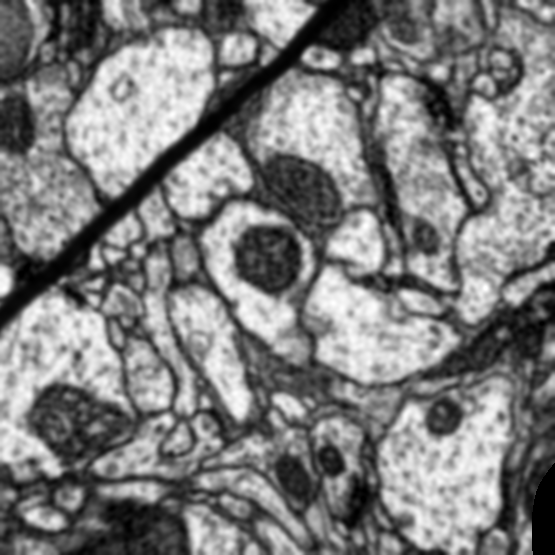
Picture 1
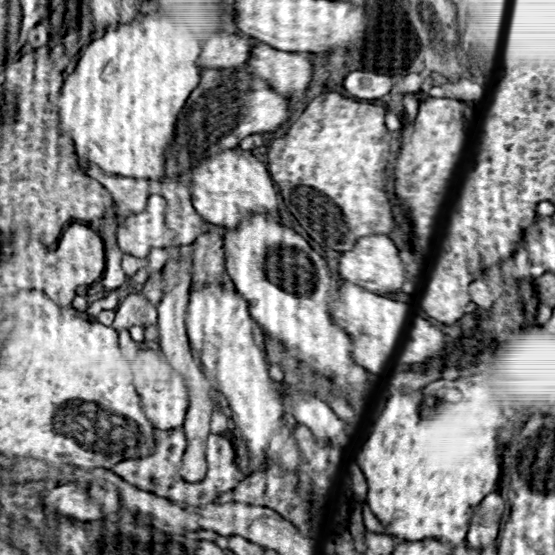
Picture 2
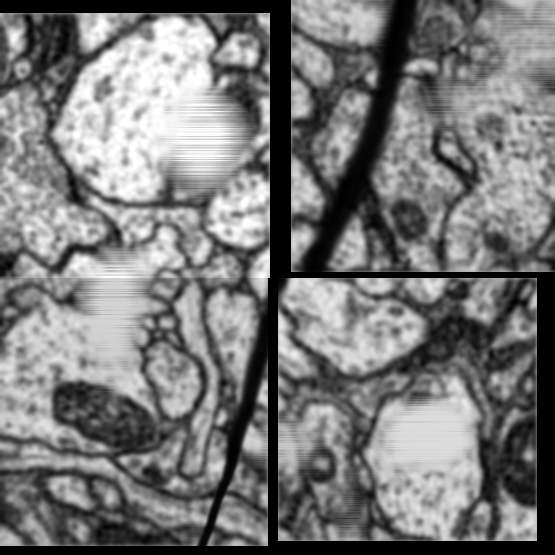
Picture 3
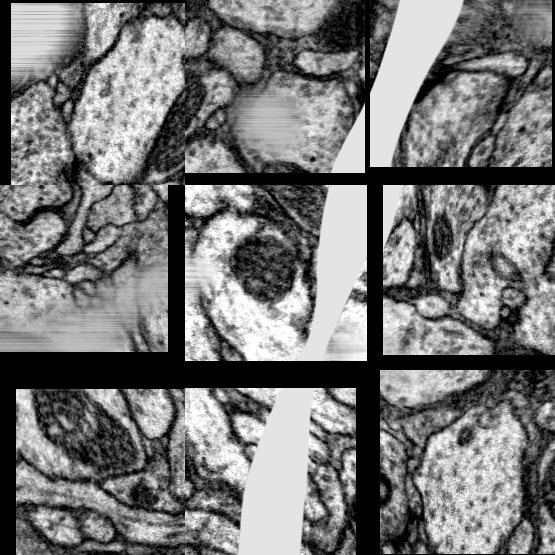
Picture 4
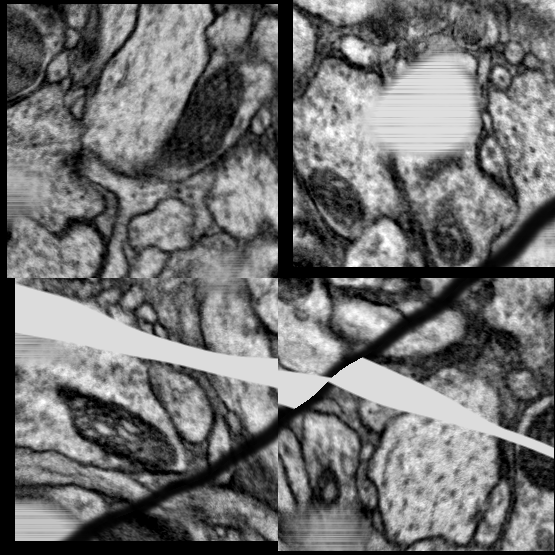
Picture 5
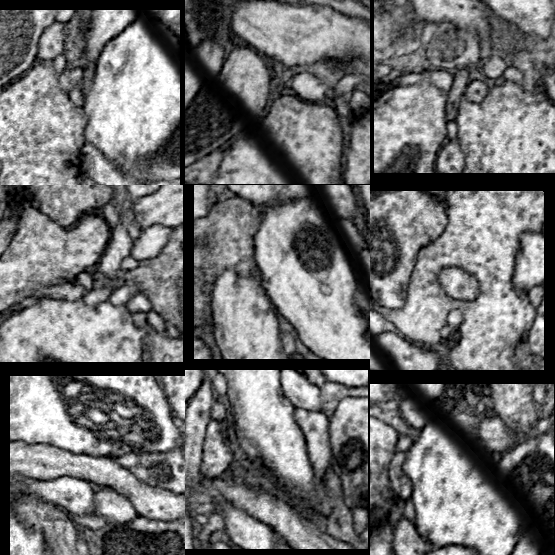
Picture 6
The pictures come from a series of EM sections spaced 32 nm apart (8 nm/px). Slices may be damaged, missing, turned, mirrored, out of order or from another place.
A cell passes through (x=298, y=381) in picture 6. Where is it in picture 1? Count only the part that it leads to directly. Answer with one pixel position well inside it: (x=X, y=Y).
(x=294, y=410)

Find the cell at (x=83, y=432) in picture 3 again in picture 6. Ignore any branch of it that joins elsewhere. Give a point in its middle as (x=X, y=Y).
(x=87, y=386)

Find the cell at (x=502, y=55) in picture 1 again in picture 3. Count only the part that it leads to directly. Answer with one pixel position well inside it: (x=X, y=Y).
(x=479, y=53)

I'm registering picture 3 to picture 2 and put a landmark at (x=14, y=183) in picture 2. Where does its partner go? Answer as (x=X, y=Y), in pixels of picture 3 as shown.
(x=12, y=214)

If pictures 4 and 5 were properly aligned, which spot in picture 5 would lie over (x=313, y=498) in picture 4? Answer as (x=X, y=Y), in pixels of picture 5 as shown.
(x=279, y=480)

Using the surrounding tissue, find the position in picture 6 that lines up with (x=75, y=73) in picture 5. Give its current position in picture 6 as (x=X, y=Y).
(x=70, y=49)

